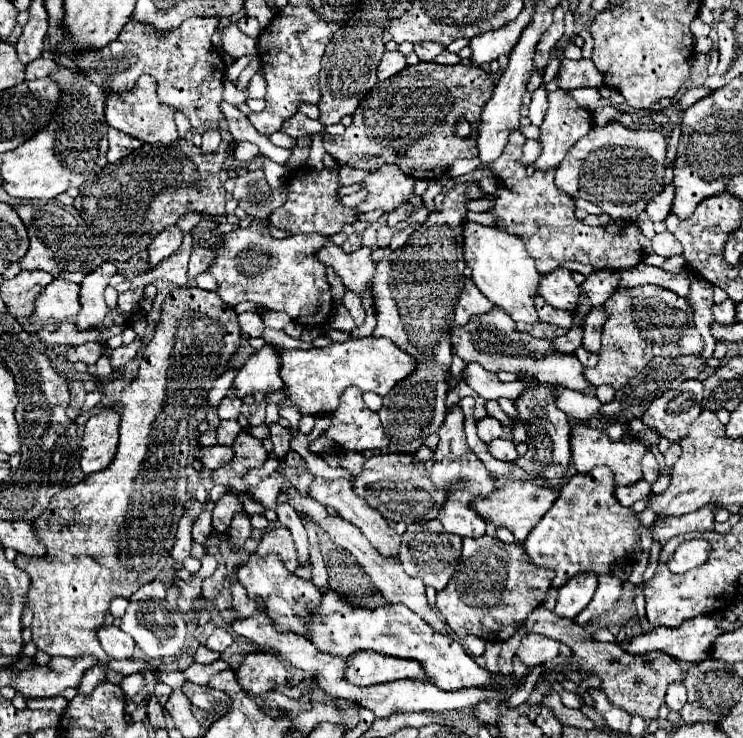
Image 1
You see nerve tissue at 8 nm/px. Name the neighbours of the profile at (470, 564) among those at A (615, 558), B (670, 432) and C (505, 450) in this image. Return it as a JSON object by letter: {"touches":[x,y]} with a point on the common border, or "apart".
{"A":{"touches":[538,565]},"B":"apart","C":"apart"}

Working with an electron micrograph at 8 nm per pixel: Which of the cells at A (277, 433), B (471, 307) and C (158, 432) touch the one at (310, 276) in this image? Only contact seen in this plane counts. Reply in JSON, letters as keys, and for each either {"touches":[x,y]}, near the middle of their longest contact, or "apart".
{"A":"apart","B":"apart","C":{"touches":[222,301]}}

